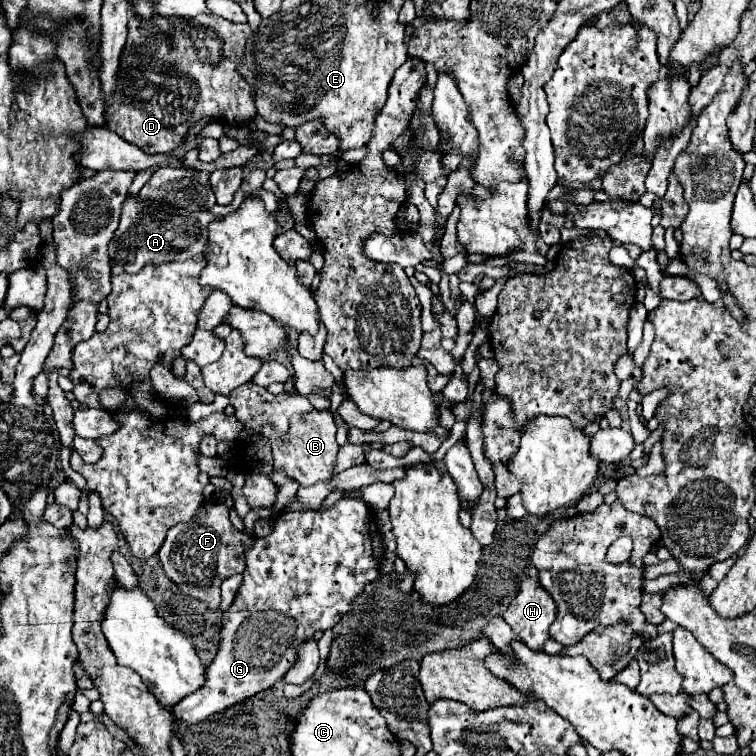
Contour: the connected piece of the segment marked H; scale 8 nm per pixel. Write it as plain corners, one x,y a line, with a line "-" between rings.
524,578
518,596
510,602
504,620
532,650
542,650
550,640
550,624
556,620
556,604
536,578

